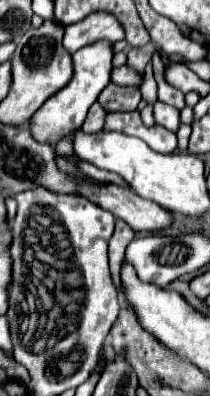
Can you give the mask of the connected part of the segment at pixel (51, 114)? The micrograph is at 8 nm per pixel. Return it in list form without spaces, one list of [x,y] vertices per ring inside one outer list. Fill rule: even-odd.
[[[95,41],[91,45],[85,45],[73,55],[73,81],[63,87],[55,97],[45,101],[45,105],[31,117],[29,131],[33,137],[41,143],[55,145],[63,135],[69,135],[73,129],[79,129],[85,121],[87,109],[97,101],[99,93],[111,83],[111,69],[113,69],[113,43],[109,41]]]

